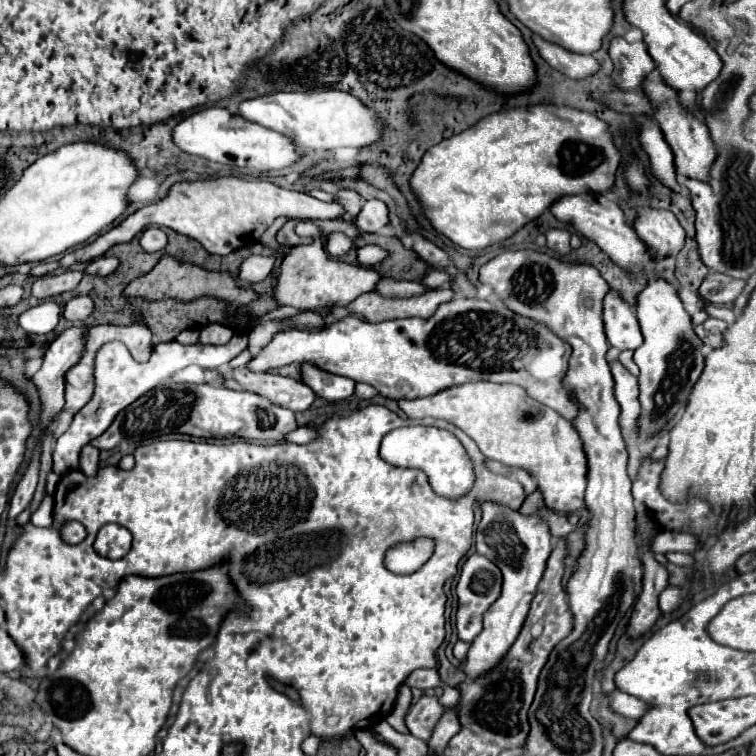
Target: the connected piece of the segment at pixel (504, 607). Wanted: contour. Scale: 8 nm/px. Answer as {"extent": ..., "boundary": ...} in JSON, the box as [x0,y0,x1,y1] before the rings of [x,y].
{"extent":[463,503,553,679],"boundary":[[[483,503],[483,519],[477,527],[477,553],[491,559],[503,573],[503,593],[483,615],[483,631],[473,639],[463,671],[475,679],[495,667],[499,659],[513,645],[515,637],[521,631],[521,625],[529,613],[531,599],[535,597],[539,579],[545,571],[545,561],[553,551],[551,533],[547,523],[539,517],[523,517],[519,511],[509,507],[499,507],[495,503]]]}

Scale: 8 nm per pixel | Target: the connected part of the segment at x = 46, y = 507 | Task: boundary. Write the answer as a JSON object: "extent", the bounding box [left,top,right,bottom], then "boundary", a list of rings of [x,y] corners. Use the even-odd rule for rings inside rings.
{"extent":[31,495,55,527],"boundary":[[[45,495],[41,505],[33,511],[31,515],[31,523],[37,525],[37,527],[53,527],[55,523],[55,513],[53,513],[53,497],[51,495]]]}

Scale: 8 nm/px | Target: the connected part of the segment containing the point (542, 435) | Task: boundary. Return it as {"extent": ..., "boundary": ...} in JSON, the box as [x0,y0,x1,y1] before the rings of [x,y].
{"extent":[399,381,587,513],"boundary":[[[491,381],[465,383],[429,397],[399,401],[399,409],[409,419],[445,419],[465,431],[487,459],[529,471],[549,509],[557,513],[573,513],[585,505],[583,491],[587,485],[587,459],[573,423],[551,407],[527,397],[523,387]]]}

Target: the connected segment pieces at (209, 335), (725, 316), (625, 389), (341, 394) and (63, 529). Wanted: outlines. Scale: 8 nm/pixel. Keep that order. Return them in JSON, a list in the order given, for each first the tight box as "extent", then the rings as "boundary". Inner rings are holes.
[{"extent":[197,323,233,345],"boundary":[[[209,323],[205,327],[201,327],[201,335],[199,335],[199,341],[197,343],[211,343],[211,345],[223,345],[231,339],[233,331],[223,327],[223,325],[215,325],[215,323]]]},{"extent":[705,305,736,324],"boundary":[[[707,305],[705,306],[705,311],[707,311],[711,317],[724,320],[728,324],[734,323],[736,320],[736,315],[730,308]]]},{"extent":[611,363,639,433],"boundary":[[[615,363],[611,367],[613,379],[615,379],[615,399],[621,405],[623,413],[623,425],[637,433],[637,417],[639,417],[639,389],[637,389],[637,377],[633,377],[621,363]]]},{"extent":[303,365,355,401],"boundary":[[[303,365],[303,381],[315,391],[317,397],[325,401],[343,401],[353,395],[355,381],[339,375],[329,375],[313,365]]]},{"extent":[59,521,87,545],"boundary":[[[65,521],[65,523],[59,527],[59,535],[61,535],[61,539],[63,539],[65,543],[69,543],[69,545],[79,545],[79,543],[87,537],[85,527],[83,527],[81,523],[77,523],[77,521]]]}]

